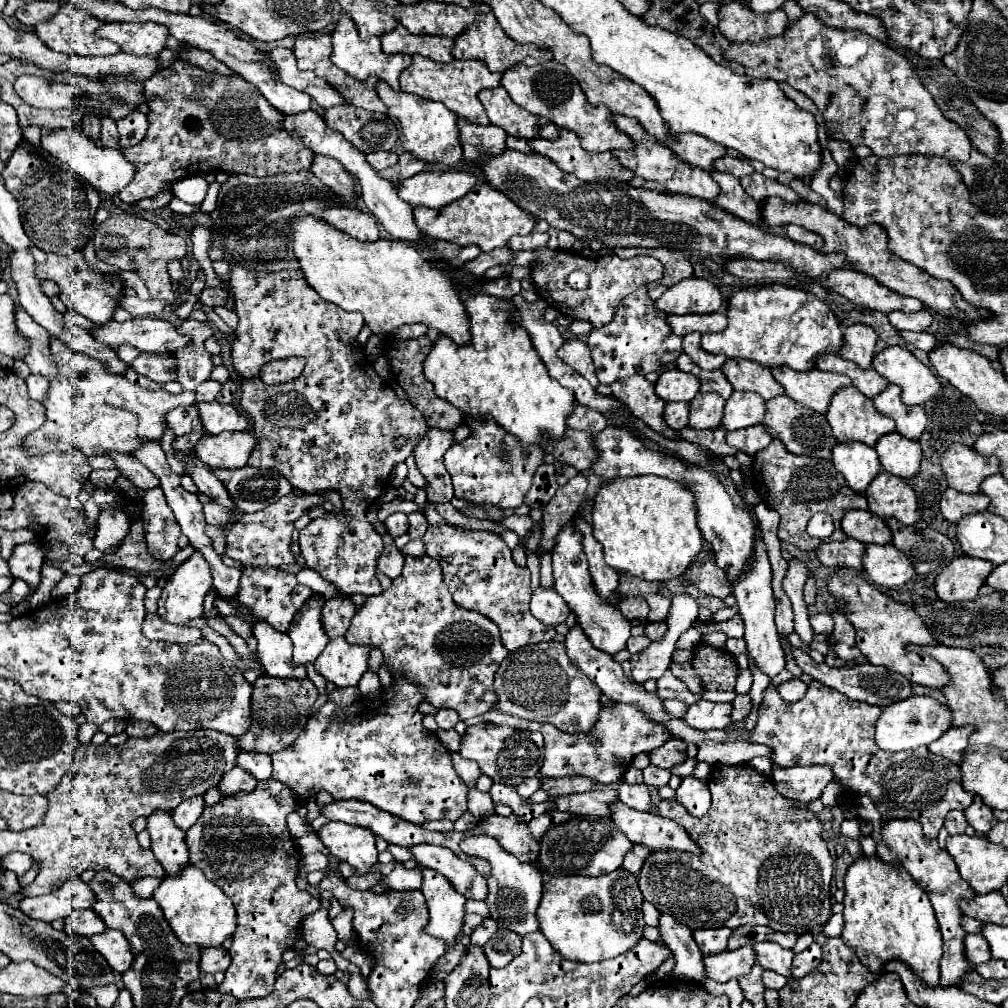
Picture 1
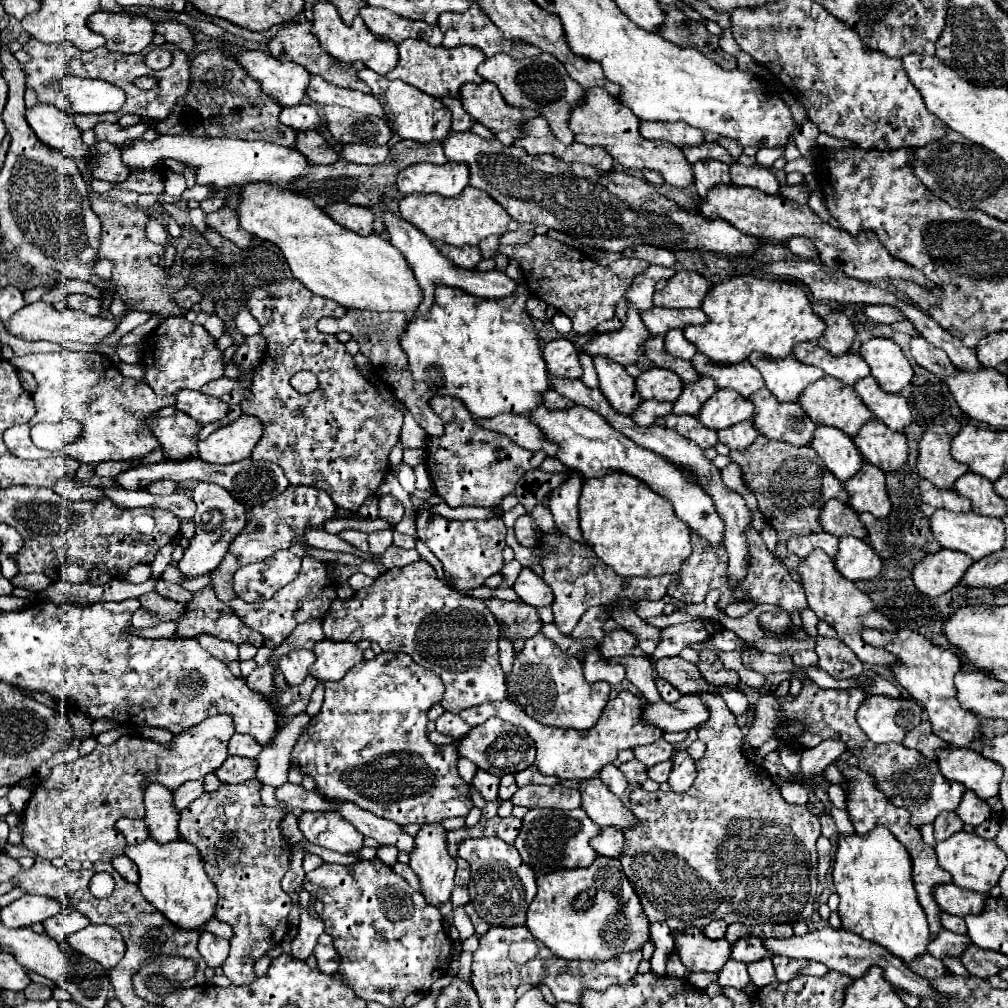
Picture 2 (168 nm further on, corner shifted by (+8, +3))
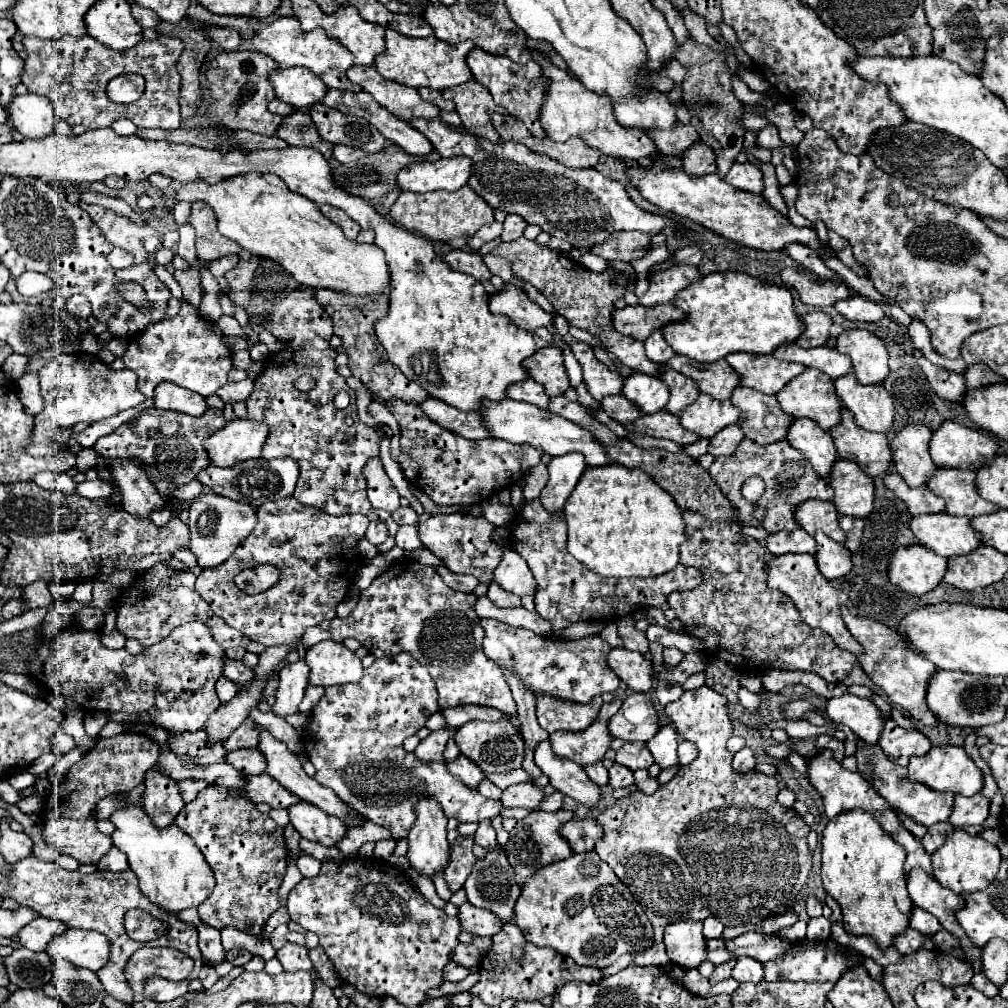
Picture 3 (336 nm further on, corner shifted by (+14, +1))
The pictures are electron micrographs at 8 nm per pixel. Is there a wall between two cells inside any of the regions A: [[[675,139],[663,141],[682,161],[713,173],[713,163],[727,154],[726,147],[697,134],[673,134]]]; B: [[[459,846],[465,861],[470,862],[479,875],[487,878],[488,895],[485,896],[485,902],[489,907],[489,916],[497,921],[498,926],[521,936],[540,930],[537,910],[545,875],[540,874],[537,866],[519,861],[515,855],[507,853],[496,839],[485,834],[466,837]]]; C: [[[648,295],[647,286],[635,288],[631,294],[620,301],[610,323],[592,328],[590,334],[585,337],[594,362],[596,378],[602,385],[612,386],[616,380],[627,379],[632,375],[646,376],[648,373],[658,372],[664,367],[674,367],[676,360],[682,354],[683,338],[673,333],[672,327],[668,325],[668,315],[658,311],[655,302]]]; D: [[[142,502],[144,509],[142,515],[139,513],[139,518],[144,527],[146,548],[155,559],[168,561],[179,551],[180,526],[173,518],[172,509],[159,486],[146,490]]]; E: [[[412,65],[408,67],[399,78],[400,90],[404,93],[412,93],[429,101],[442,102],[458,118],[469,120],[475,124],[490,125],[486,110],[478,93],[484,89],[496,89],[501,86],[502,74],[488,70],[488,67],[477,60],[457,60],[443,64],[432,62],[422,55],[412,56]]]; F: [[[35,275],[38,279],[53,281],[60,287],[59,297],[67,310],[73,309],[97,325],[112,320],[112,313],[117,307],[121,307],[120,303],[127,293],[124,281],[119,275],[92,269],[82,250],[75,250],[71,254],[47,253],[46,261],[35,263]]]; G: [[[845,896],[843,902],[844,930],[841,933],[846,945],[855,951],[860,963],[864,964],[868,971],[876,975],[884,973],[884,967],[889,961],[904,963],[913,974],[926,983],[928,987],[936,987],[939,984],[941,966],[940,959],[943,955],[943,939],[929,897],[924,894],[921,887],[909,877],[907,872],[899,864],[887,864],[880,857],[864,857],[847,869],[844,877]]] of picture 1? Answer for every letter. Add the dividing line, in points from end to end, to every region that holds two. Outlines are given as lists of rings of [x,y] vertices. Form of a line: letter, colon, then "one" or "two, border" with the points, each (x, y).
A: one
B: two, border (465, 857), (477, 856), (483, 858), (491, 869), (488, 877)
C: one
D: one
E: one
F: one
G: one

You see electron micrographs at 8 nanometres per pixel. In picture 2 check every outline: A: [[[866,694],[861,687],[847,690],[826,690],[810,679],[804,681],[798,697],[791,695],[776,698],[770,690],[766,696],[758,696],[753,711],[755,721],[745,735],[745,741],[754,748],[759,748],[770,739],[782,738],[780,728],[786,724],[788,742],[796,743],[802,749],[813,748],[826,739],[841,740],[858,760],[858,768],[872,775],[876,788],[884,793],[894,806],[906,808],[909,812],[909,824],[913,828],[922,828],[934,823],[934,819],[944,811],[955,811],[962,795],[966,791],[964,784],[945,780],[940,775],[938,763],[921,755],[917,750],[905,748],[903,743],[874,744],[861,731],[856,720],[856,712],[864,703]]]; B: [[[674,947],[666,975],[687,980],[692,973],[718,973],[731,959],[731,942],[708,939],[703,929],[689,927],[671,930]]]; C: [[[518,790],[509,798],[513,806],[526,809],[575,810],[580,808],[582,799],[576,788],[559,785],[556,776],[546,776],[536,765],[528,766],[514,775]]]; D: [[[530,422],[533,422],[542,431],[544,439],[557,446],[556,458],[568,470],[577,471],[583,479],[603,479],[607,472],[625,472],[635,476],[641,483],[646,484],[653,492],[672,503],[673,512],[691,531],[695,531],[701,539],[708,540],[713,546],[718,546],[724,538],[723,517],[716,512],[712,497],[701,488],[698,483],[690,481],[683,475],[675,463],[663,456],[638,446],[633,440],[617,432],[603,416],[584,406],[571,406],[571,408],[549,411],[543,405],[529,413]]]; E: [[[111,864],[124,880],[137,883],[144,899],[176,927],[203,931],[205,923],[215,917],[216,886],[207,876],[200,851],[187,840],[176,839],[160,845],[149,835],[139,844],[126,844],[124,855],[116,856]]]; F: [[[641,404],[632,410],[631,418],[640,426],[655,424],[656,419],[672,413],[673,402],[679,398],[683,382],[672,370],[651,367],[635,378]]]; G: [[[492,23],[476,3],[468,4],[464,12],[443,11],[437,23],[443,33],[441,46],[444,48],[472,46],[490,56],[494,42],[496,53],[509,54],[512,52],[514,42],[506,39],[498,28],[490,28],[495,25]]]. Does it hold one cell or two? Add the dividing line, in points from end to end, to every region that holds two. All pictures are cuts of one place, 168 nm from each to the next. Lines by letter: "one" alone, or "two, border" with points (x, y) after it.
A: one
B: two, border (675, 949), (679, 960), (692, 972)
C: two, border (558, 785), (526, 783), (519, 787)
D: one
E: two, border (124, 855), (137, 867), (137, 883)
F: two, border (641, 401), (655, 399), (660, 402), (672, 403)
G: one

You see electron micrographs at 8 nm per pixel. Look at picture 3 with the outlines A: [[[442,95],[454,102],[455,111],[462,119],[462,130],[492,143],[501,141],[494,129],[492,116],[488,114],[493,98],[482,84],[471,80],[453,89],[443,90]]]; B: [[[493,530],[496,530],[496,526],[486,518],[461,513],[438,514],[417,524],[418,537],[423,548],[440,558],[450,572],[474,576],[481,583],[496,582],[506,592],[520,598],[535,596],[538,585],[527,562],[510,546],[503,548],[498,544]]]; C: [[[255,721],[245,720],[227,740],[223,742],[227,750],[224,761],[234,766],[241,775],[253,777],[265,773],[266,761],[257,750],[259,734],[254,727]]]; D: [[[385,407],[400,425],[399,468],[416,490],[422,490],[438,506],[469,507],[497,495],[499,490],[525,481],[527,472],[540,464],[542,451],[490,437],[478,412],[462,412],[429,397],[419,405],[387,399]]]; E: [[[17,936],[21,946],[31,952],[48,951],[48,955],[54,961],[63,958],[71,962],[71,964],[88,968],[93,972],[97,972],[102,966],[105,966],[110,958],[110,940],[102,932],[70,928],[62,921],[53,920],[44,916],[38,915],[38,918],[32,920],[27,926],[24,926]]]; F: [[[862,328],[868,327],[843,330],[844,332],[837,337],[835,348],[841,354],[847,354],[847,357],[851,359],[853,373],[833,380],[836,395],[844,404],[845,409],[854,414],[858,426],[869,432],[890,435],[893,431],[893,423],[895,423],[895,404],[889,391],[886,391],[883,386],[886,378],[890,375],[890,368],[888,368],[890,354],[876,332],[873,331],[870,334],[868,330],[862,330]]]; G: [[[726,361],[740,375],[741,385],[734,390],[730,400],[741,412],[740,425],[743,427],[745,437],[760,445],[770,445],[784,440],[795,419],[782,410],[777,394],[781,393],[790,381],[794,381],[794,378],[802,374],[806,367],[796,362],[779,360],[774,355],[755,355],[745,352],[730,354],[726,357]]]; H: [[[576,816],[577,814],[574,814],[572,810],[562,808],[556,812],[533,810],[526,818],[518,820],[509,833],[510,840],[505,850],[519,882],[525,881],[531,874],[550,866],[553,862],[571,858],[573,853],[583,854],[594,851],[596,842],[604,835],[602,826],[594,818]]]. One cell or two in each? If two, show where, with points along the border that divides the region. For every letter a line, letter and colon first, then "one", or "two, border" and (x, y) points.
A: one
B: two, border (503, 548), (501, 559), (492, 573), (493, 580)
C: two, border (256, 748), (233, 749), (227, 753)
D: two, border (420, 404), (421, 409), (445, 429), (453, 430), (469, 439), (490, 439)
E: two, border (69, 927), (59, 933), (46, 946), (47, 950)
F: two, border (853, 372), (855, 377), (864, 385), (882, 385)
G: two, border (741, 386), (753, 387), (763, 393), (776, 395)
H: two, border (575, 817), (560, 829), (561, 834), (573, 852)

